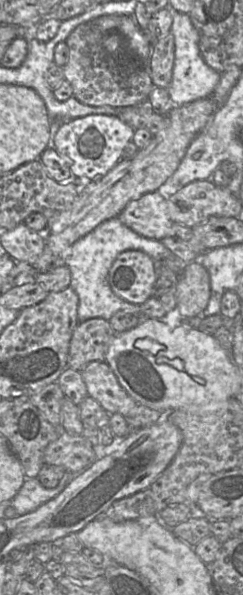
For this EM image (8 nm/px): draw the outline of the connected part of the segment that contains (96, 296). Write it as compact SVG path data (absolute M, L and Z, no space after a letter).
M119 217L111 218L97 226L89 234L78 240L64 256L61 261L65 263L71 272L70 287L78 295L78 320L86 321L91 318L103 318L108 321L118 311L138 315L140 322L145 318L161 320L166 314L160 298L152 295L142 305L129 303L116 296L108 282L109 271L117 256L127 250L140 250L149 255L154 261L177 258L160 241L145 238L126 225Z

